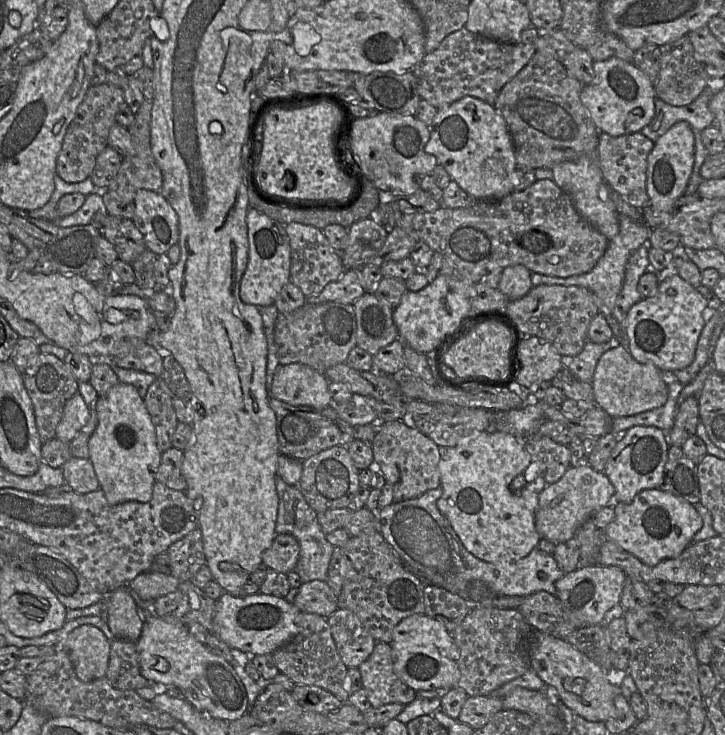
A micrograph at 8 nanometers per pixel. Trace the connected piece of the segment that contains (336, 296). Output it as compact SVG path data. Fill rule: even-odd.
M346 269L338 280L328 283L319 294L306 297L306 304L330 301L353 304L365 292L359 281L359 269Z

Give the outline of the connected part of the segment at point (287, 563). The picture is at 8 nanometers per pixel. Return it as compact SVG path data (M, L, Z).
M277 534L271 546L262 555L262 562L282 573L293 571L299 559L300 546L291 534Z

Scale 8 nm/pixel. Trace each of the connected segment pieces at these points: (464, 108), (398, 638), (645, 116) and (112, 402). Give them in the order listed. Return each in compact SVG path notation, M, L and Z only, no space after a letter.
M467 96L444 108L439 108L430 125L430 139L425 152L434 155L450 176L474 201L497 201L516 191L518 165L506 122L496 108L475 97Z
M426 614L408 616L394 627L390 645L395 673L416 692L449 690L457 686L459 652L452 633L442 622Z
M612 57L594 61L593 70L593 83L582 87L580 100L600 132L618 137L640 132L652 121L656 98L654 82L640 69L633 63Z
M119 382L96 400L97 426L89 439L91 461L101 490L110 505L127 501L149 502L161 463L155 427L137 389Z

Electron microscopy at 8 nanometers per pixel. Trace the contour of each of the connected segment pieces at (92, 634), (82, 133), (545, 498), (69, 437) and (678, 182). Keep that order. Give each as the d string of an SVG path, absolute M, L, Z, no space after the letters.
M81 625L73 629L60 644L69 656L77 677L91 682L106 675L110 642L104 633L93 625Z
M110 83L90 86L74 120L67 128L57 157L56 173L65 182L77 183L91 177L99 154L108 146L110 129L117 123L116 115L124 103L123 89Z
M588 463L570 466L560 480L547 485L539 495L535 524L541 538L554 544L573 538L578 528L596 511L615 498L615 488L604 472L596 471Z
M77 392L65 404L63 416L56 429L56 437L70 443L90 419L90 409Z
M679 121L654 142L648 155L646 186L650 208L658 212L671 212L675 202L685 195L695 161L695 139L691 126Z

